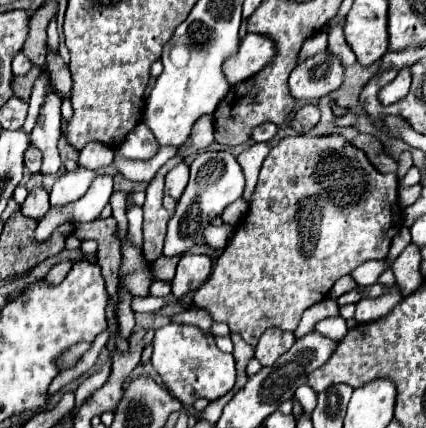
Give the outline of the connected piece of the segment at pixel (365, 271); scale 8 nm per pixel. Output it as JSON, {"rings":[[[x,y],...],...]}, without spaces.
{"rings":[[[383,258],[383,260],[371,260],[359,268],[355,268],[355,272],[351,274],[355,281],[360,286],[367,286],[367,284],[375,284],[377,278],[387,270],[391,268],[391,260],[389,258]]]}

